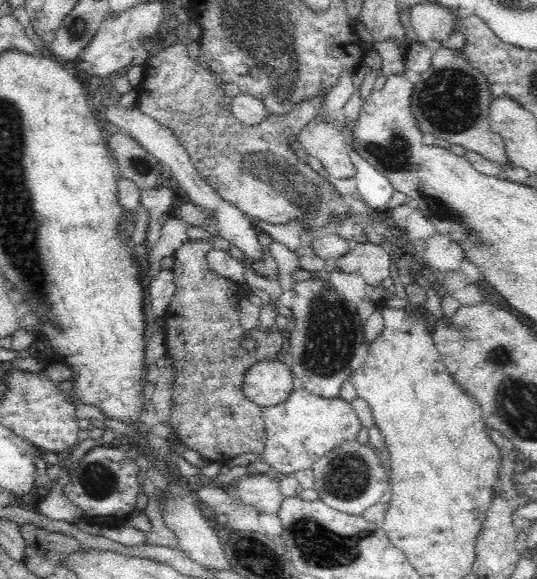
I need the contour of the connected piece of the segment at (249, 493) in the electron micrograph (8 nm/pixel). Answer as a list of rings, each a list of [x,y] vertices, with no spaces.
[[[274,473],[246,476],[235,485],[239,501],[258,508],[260,512],[280,512],[280,505],[285,496],[278,489],[278,477]]]

